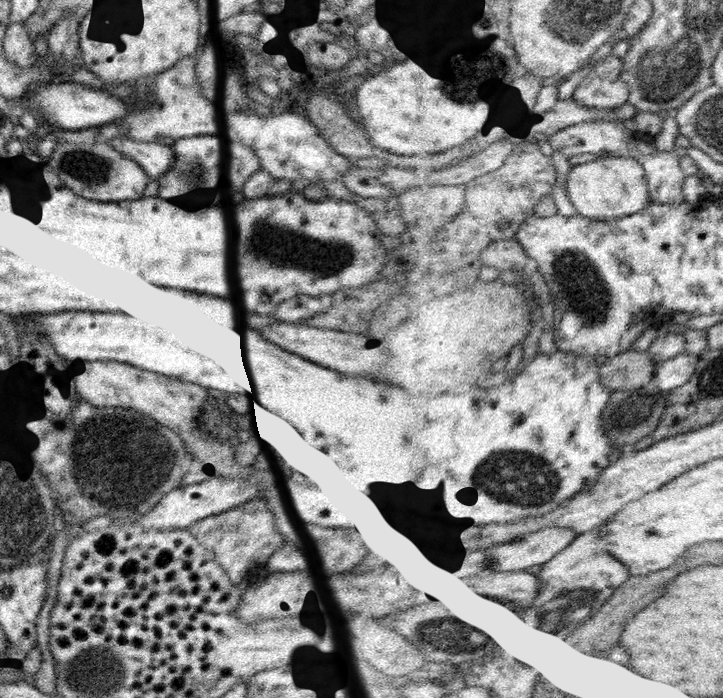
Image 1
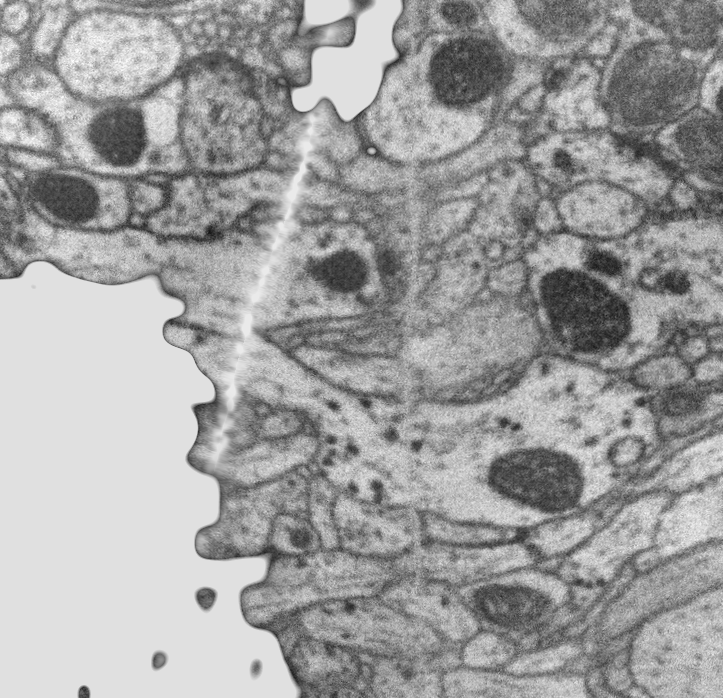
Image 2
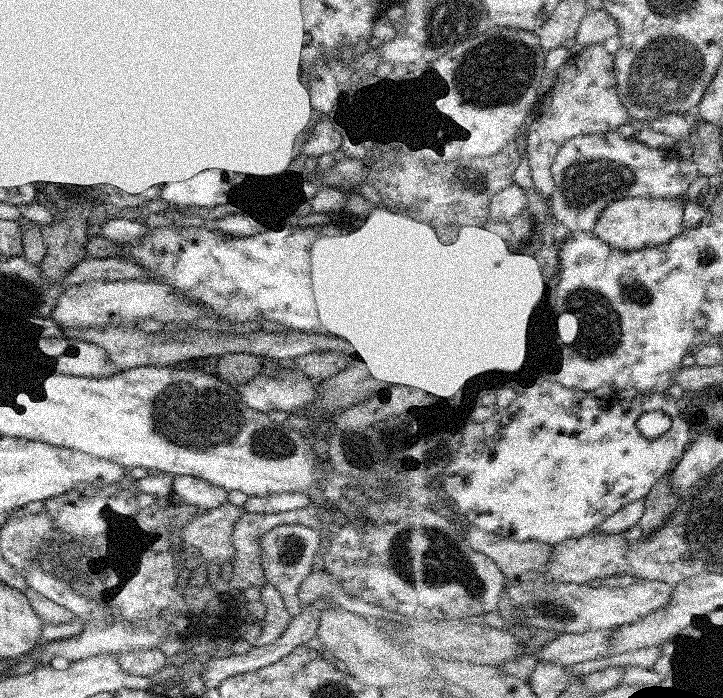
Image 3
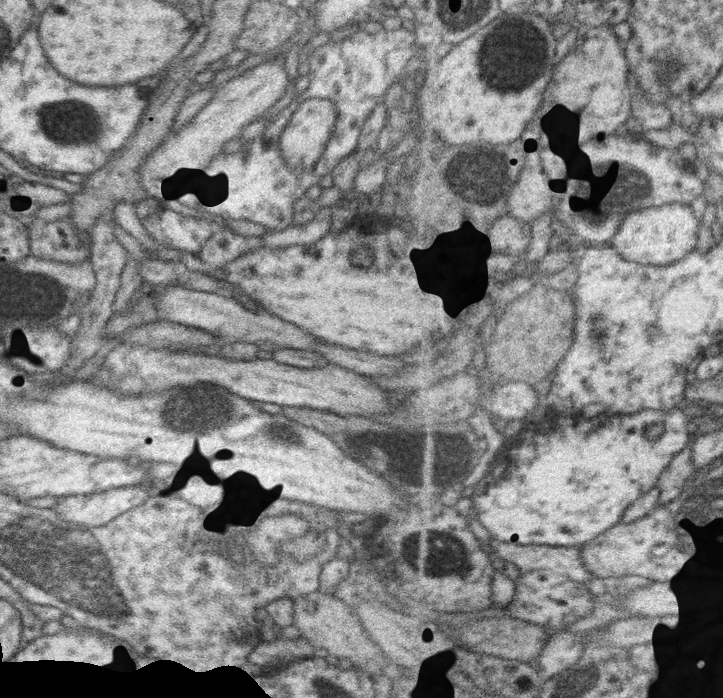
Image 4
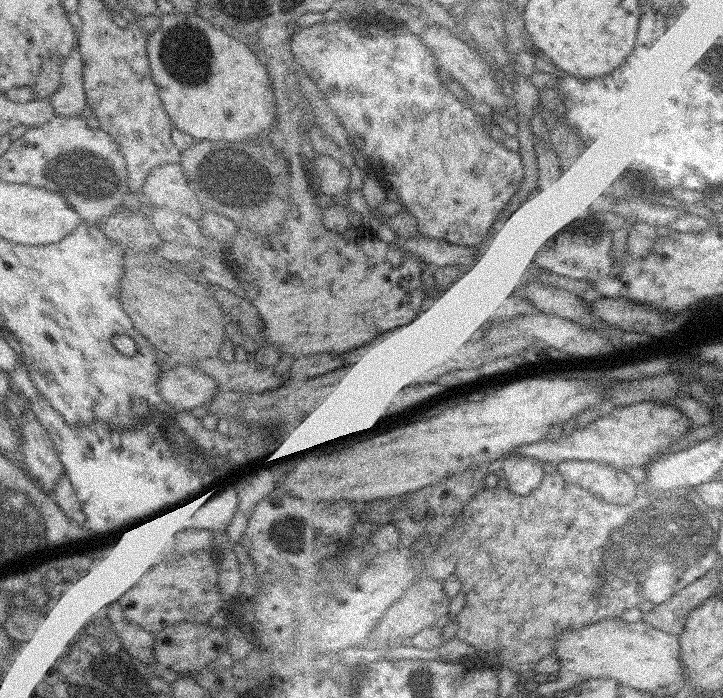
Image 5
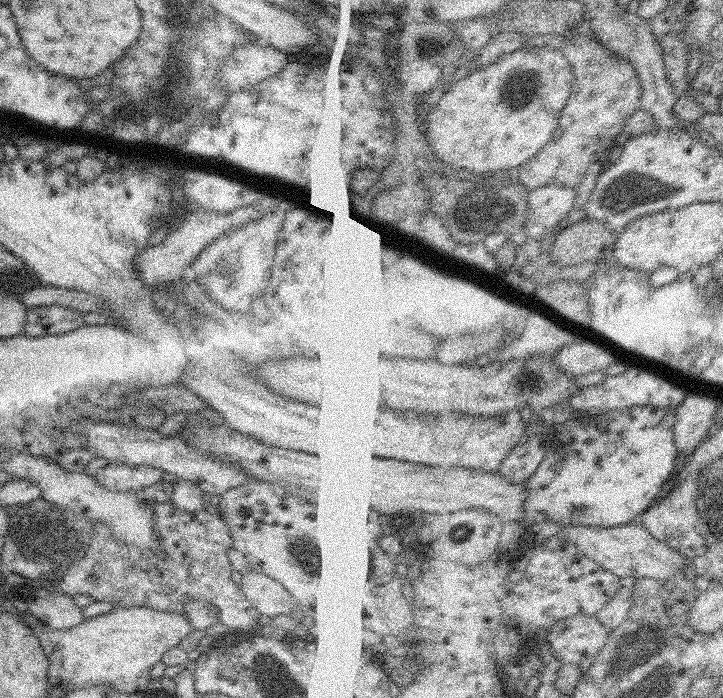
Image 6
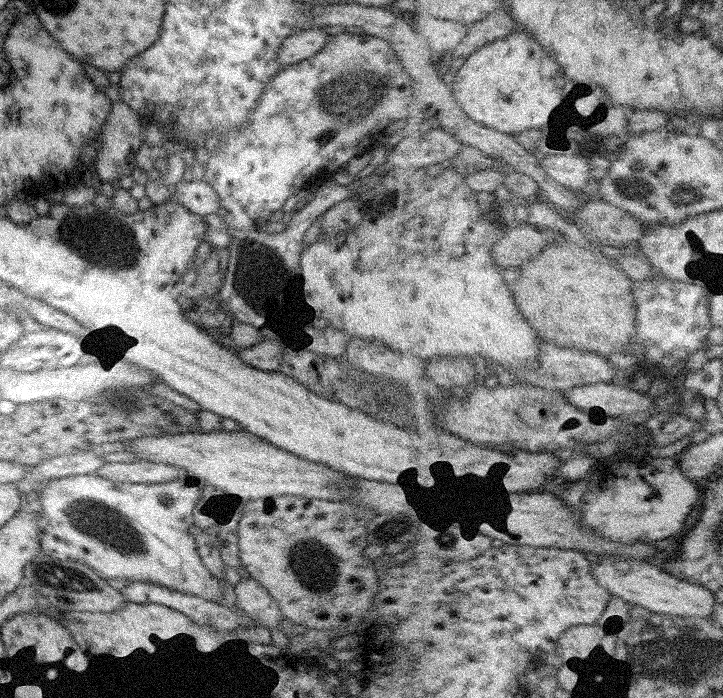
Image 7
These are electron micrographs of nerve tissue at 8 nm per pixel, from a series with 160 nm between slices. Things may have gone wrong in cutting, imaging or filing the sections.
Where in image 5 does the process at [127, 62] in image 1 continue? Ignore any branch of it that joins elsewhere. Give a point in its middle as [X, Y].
[584, 24]

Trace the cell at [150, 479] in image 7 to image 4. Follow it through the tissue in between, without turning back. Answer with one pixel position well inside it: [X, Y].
[92, 510]

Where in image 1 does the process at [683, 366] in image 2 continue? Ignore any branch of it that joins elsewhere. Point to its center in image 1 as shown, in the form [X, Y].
[631, 370]

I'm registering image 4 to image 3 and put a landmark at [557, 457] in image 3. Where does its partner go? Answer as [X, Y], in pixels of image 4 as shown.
[557, 469]

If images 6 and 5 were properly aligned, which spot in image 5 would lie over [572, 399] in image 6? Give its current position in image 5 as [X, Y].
[167, 426]

